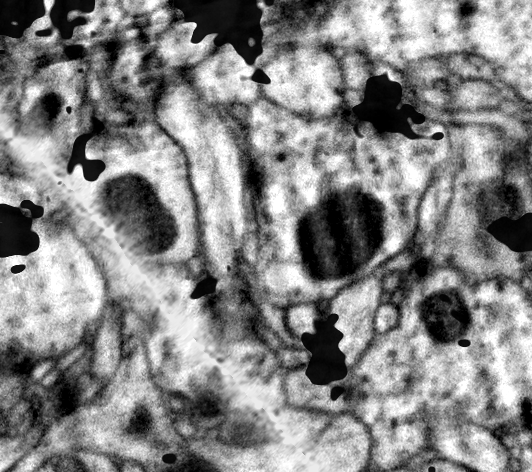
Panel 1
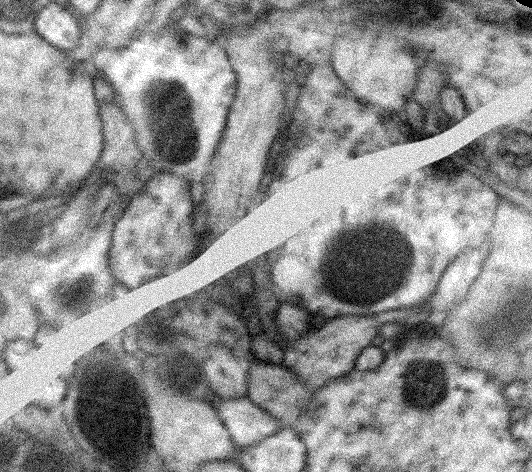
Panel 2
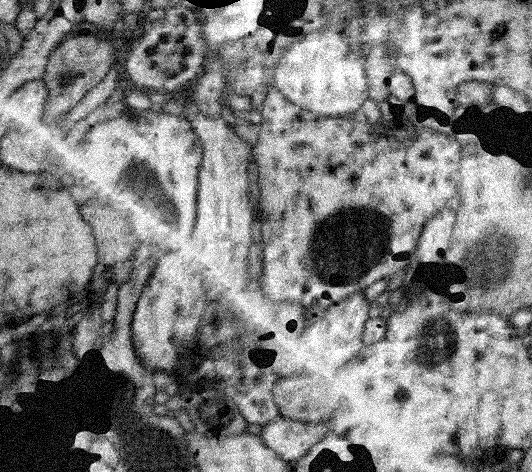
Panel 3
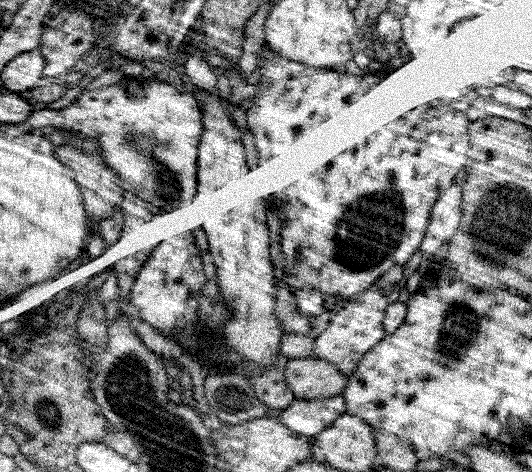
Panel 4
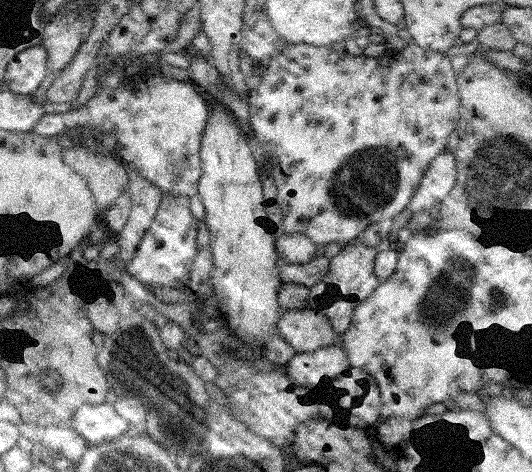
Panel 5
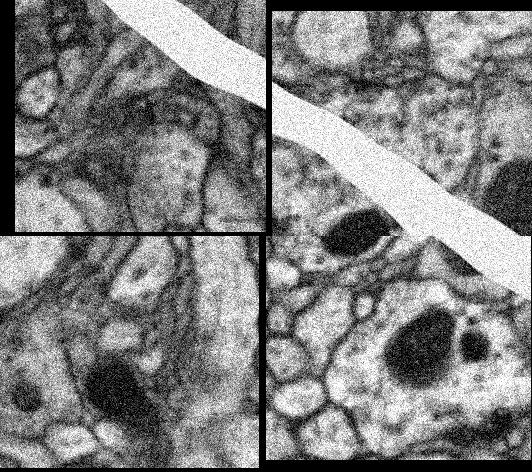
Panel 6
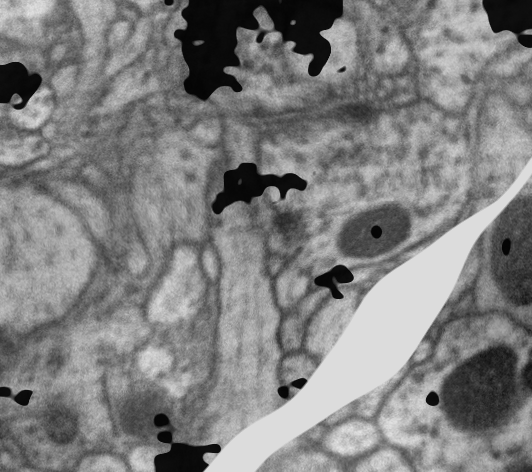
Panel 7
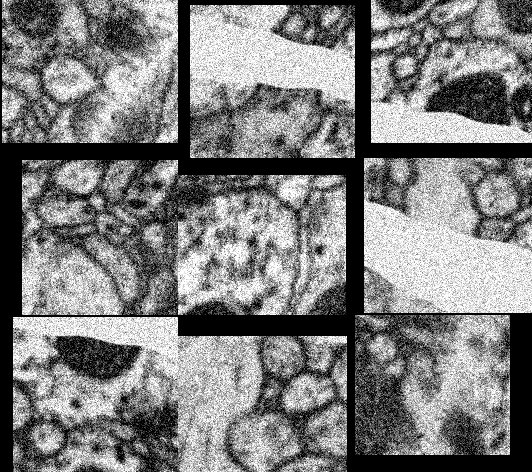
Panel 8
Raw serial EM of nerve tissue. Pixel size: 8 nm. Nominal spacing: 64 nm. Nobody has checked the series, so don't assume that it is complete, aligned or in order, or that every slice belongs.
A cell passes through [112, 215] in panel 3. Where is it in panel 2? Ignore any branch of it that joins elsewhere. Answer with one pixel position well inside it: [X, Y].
[122, 151]

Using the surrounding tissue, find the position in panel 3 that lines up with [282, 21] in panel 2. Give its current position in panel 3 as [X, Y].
[221, 69]

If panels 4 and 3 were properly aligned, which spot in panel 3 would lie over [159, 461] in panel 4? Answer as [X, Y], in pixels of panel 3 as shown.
[139, 470]

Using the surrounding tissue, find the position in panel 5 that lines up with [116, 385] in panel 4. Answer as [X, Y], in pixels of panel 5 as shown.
[118, 352]

